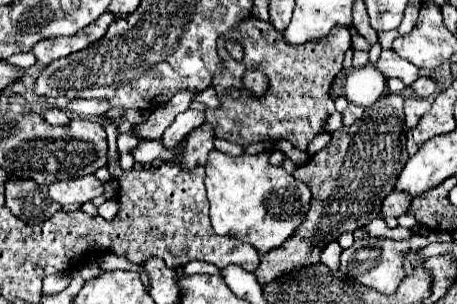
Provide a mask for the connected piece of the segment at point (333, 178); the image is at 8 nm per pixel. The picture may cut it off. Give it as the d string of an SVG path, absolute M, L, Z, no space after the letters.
M384 94L384 98L374 102L372 108L368 106L364 116L352 126L332 132L330 142L296 170L294 176L312 190L310 210L296 234L292 234L284 246L262 256L256 270L260 284L278 278L282 272L320 262L320 252L330 240L338 240L340 234L354 232L378 216L382 200L392 192L396 178L408 160L402 104L404 98L400 94Z

